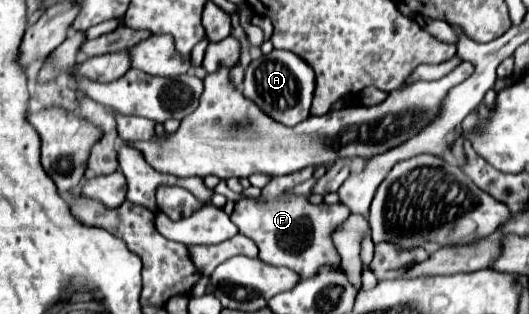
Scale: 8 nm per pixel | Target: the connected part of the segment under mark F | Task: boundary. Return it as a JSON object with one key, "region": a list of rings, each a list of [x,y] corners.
{"region":[[[307,167],[291,175],[275,177],[263,189],[259,203],[241,199],[237,201],[235,211],[231,215],[231,221],[237,223],[239,233],[251,237],[259,247],[261,261],[275,267],[289,267],[295,273],[299,273],[303,279],[315,275],[315,271],[319,271],[319,267],[323,265],[339,267],[339,253],[333,247],[331,235],[335,227],[343,225],[343,221],[349,215],[349,209],[339,203],[311,205],[305,195],[283,195],[285,189],[309,179],[311,173],[313,173],[313,167]]]}

